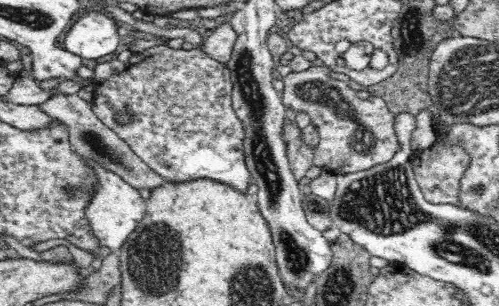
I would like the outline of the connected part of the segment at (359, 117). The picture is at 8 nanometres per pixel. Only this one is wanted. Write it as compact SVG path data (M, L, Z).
M311 66L305 71L291 72L282 77L282 81L284 88L279 95L284 109L296 114L306 112L310 124L317 130L319 143L313 150L314 166L342 175L363 172L390 161L400 151L402 145L395 125L397 114L390 111L382 98L370 96L360 100L346 82L328 77L321 67Z

